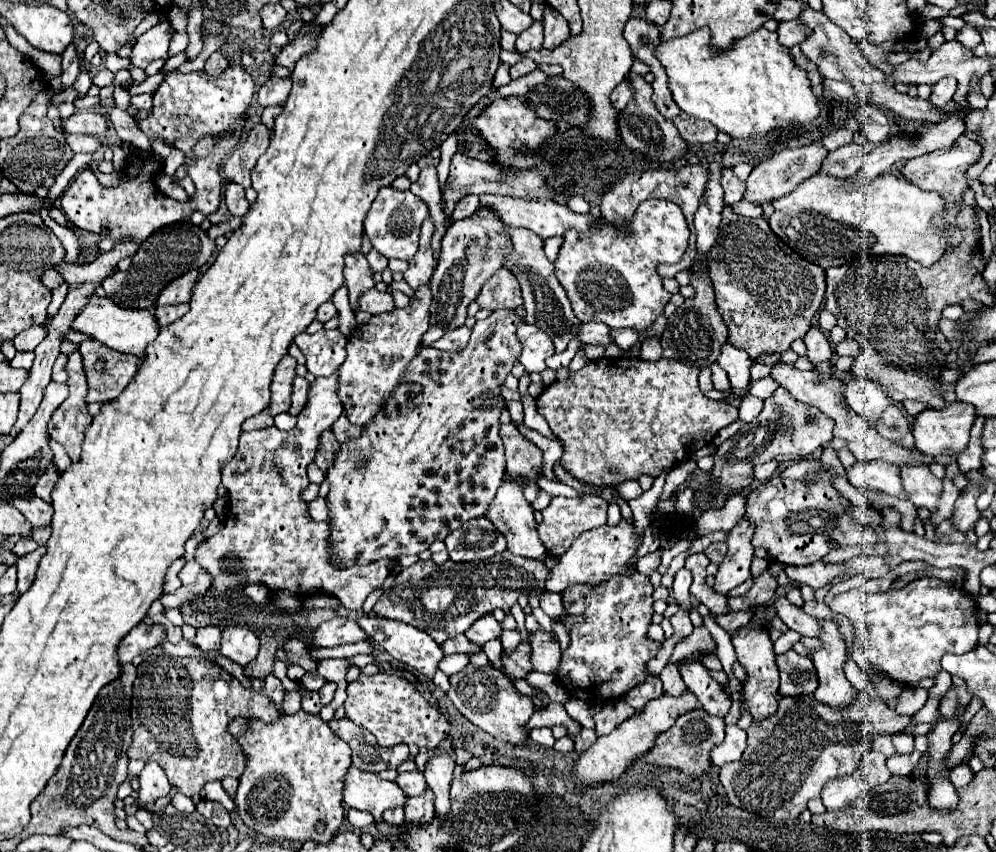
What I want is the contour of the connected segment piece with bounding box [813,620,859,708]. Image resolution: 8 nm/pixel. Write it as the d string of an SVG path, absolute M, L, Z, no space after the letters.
M819 620L823 626L821 640L825 648L821 648L813 656L813 664L819 676L819 688L815 690L815 700L827 704L831 708L851 708L857 702L859 690L851 686L851 682L843 674L843 666L847 660L843 636L837 630L837 624L831 620Z

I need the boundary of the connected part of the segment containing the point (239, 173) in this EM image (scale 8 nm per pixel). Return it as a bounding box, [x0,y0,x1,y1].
[223,122,271,188]

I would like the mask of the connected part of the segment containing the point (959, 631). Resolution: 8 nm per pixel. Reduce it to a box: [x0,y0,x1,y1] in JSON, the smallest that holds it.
[863,576,977,688]

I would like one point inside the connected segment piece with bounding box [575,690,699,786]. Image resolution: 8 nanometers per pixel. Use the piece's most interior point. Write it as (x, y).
(607, 759)

